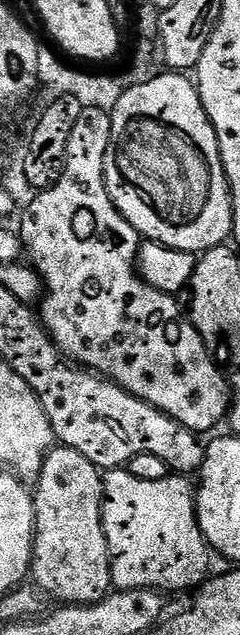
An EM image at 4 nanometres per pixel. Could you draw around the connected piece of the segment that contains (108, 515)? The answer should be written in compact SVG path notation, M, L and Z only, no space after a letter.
M122 467L104 474L103 491L101 518L107 535L114 590L193 591L205 584L211 573L211 550L197 522L195 485L188 476L135 479L128 468Z

